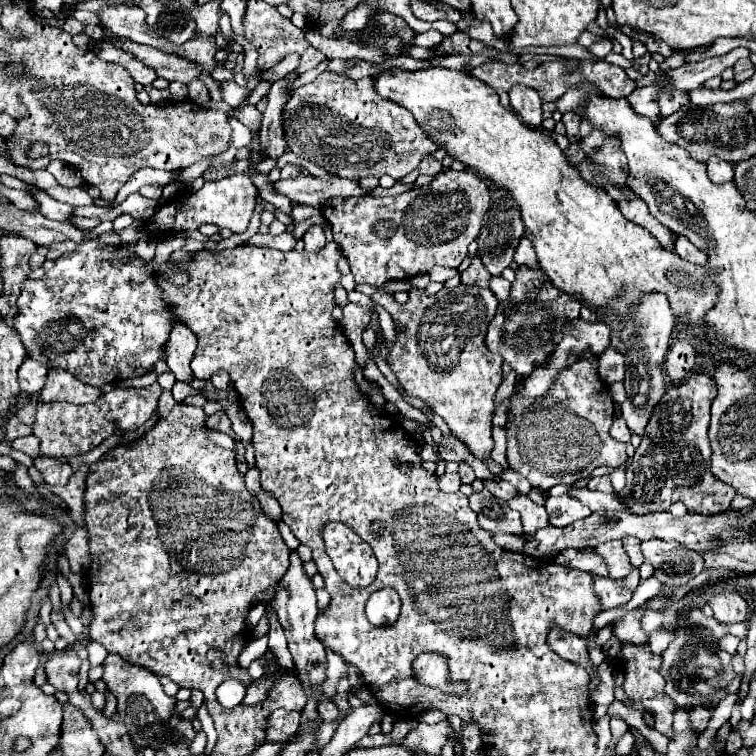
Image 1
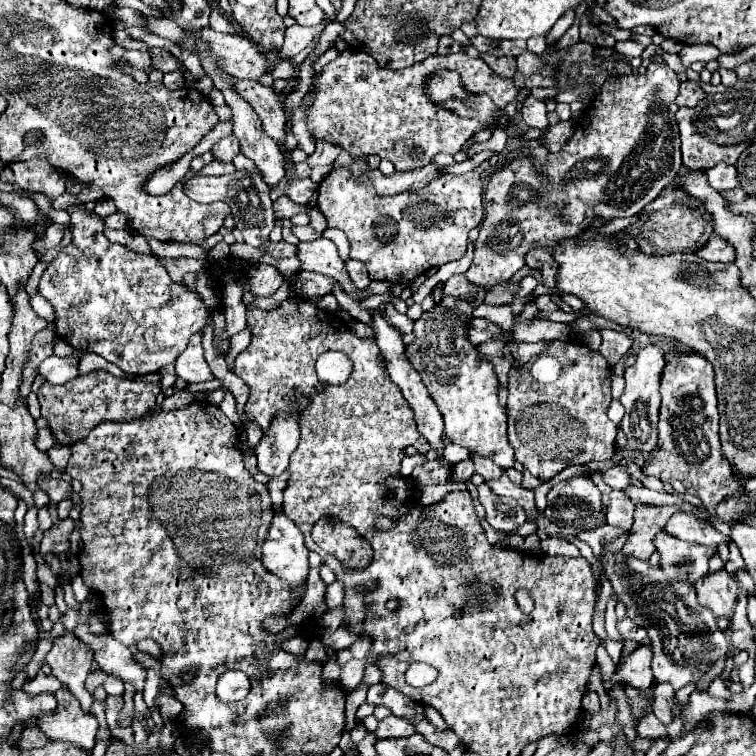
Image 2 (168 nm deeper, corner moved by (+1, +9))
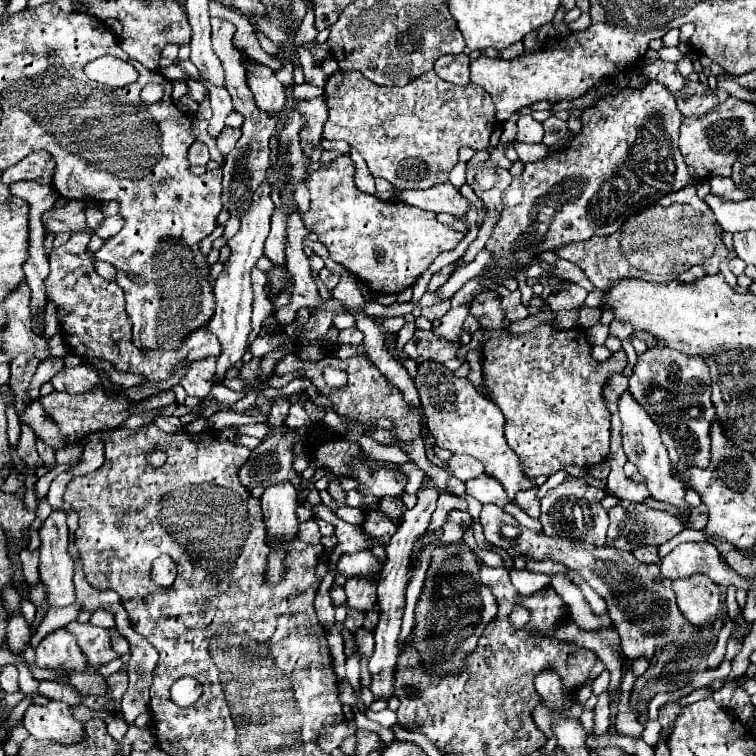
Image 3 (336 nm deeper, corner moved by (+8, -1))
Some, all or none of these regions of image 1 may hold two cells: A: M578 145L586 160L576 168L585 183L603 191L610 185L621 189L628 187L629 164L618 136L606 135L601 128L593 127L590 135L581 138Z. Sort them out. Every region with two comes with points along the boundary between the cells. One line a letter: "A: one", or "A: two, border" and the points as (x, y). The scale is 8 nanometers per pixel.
A: one

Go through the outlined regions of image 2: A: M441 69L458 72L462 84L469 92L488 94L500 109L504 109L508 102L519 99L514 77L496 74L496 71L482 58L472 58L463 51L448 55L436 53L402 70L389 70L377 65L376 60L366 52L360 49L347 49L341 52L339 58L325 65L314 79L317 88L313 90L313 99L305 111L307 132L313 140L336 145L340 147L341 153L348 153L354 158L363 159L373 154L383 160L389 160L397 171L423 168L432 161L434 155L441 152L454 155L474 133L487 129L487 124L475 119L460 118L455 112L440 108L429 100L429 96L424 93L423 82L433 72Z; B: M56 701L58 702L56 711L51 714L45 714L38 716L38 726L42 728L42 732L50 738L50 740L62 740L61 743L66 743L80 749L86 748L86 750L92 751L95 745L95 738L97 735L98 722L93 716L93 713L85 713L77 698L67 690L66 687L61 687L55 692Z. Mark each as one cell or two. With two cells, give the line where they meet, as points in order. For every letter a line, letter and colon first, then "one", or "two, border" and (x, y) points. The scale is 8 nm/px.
A: one
B: one

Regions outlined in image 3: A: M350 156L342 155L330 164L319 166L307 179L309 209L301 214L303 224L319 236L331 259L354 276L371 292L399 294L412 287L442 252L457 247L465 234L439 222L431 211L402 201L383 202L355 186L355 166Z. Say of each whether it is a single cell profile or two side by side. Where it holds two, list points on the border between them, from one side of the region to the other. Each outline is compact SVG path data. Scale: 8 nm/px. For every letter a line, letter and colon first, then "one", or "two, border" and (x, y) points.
A: one

